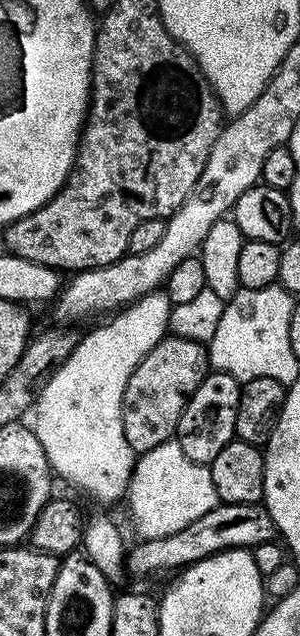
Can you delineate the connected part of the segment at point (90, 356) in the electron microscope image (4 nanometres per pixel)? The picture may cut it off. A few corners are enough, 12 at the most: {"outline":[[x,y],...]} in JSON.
{"outline":[[143,294],[77,341],[36,398],[49,466],[100,502],[137,455],[126,384],[169,333]]}

